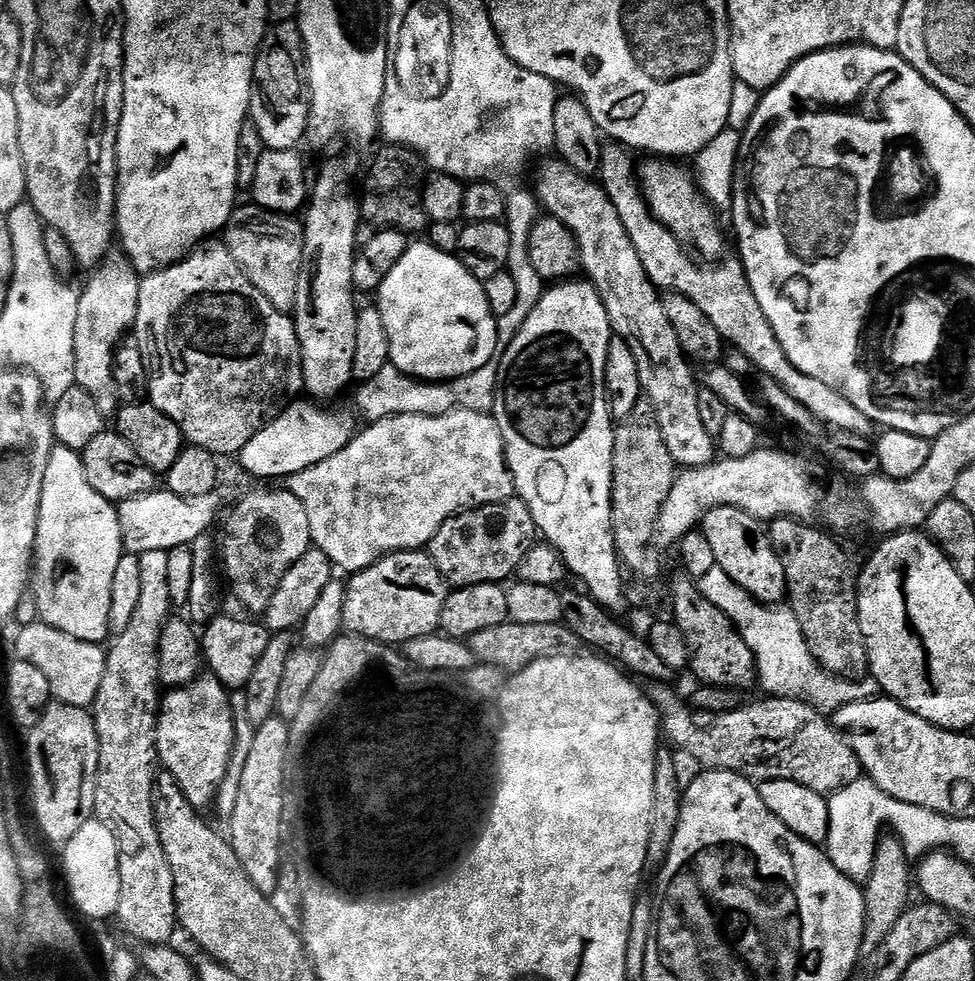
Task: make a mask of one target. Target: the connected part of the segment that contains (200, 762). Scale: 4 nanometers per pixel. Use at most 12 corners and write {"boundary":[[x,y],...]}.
{"boundary":[[197,678],[161,699],[158,764],[193,808],[232,756],[229,689]]}

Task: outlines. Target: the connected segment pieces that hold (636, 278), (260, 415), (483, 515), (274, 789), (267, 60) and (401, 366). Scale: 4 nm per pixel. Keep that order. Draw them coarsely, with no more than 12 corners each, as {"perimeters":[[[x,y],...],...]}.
{"perimeters":[[[543,160],[539,207],[634,350],[666,450],[713,463],[701,389],[612,199]],[[208,242],[141,279],[147,399],[240,451],[304,392],[296,321]],[[526,502],[450,517],[426,551],[453,589],[519,573]],[[287,719],[259,721],[232,821],[232,852],[265,894],[280,880]],[[276,26],[256,56],[251,123],[265,149],[308,131],[304,40]],[[409,243],[380,283],[390,363],[451,382],[498,318],[459,255]]]}

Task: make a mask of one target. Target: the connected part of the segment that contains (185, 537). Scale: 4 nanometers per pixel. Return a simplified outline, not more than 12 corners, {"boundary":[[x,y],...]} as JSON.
{"boundary":[[215,495],[119,501],[124,551],[171,552],[216,520]]}

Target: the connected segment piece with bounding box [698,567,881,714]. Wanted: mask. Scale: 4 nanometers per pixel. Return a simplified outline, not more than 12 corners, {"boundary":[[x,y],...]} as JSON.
{"boundary":[[717,567],[699,577],[754,654],[769,697],[817,713],[881,695],[833,676],[791,607],[761,604]]}

